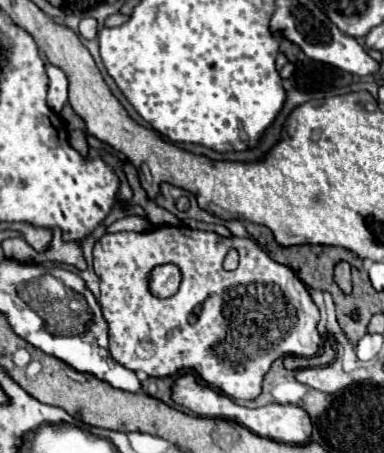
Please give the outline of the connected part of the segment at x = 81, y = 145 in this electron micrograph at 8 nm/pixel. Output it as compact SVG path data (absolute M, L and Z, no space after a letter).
M71 131L71 135L69 135L69 143L71 143L71 147L77 149L79 153L87 155L89 145L87 145L87 139L85 139L85 133L83 133L83 131Z

